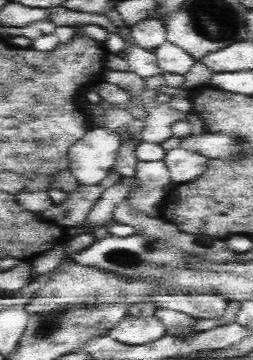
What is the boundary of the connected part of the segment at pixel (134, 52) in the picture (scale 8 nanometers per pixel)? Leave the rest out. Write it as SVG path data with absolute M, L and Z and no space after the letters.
M123 26L119 28L119 36L125 38L125 42L129 44L127 46L127 62L129 62L129 72L135 72L143 78L153 78L153 76L163 76L163 68L159 66L159 60L155 56L153 50L147 50L147 48L141 48L137 46L133 40L131 40L131 30L129 26Z

